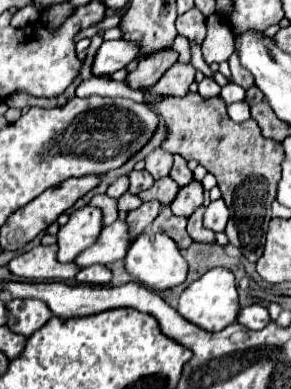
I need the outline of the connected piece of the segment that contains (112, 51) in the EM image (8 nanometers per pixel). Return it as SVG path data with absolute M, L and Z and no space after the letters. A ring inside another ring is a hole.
M122 39L104 41L96 51L92 73L96 77L110 75L118 69L124 69L130 61L136 61L136 59L138 59L138 49L134 49L134 45L130 45L128 41L122 41Z

